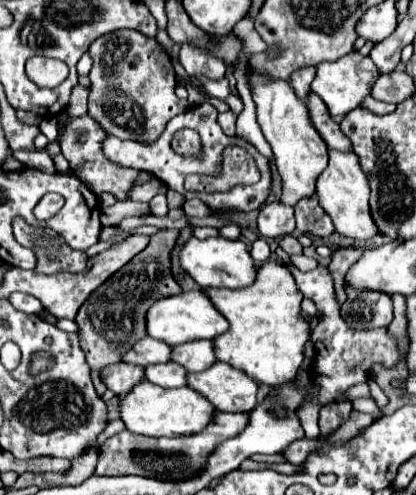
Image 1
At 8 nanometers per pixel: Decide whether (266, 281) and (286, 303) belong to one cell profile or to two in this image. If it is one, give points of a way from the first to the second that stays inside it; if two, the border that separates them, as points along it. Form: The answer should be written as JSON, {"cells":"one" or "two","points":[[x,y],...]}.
{"cells":"one","points":[[277,293]]}

